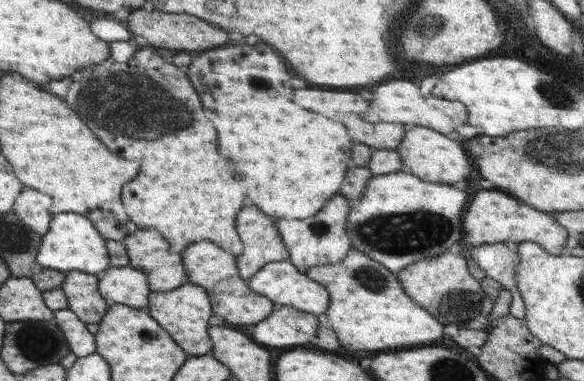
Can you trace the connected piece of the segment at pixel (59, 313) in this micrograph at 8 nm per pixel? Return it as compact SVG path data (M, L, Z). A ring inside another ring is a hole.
M69 308L54 311L53 321L66 337L70 351L78 358L87 357L96 352L94 334L89 332L85 325Z

